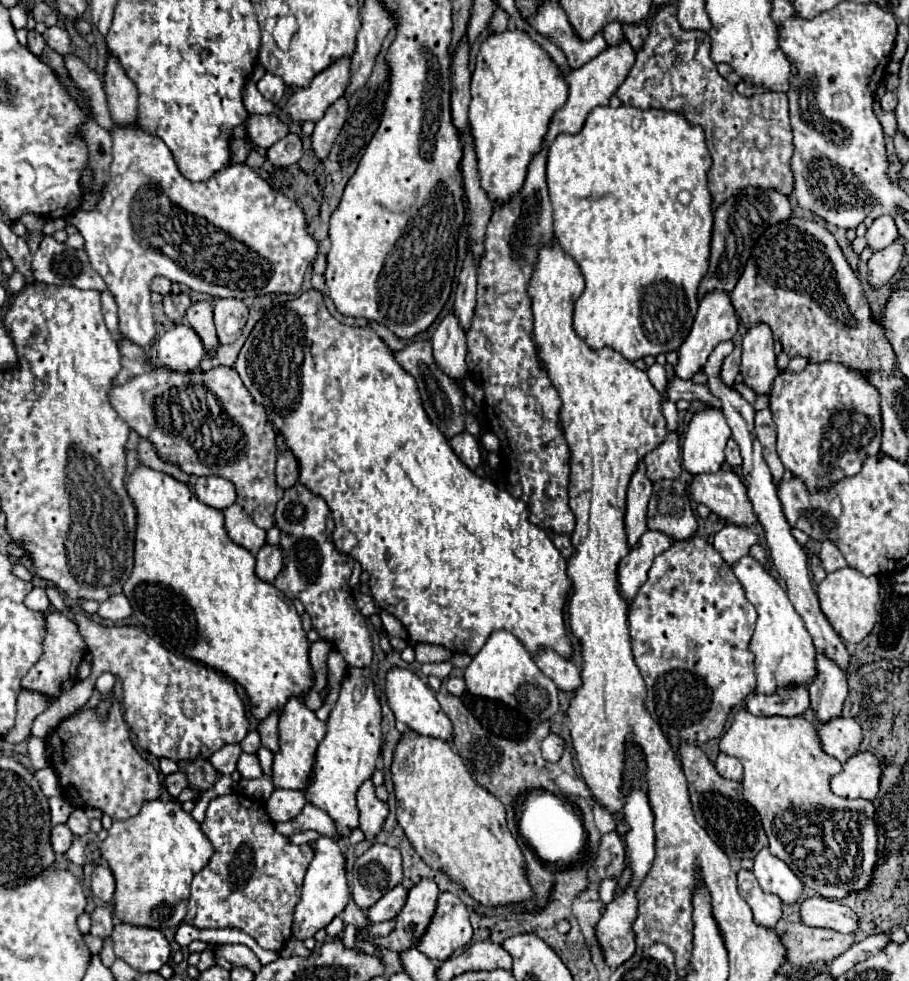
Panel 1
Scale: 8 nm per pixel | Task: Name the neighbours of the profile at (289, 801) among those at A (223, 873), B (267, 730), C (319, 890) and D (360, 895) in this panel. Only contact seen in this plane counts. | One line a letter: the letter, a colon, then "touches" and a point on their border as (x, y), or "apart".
A: touches (269, 814)
B: apart
C: apart
D: apart

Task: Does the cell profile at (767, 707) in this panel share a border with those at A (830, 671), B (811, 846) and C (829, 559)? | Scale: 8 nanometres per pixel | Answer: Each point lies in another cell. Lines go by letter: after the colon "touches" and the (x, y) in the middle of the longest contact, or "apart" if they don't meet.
A: touches (808, 697)
B: touches (769, 715)
C: apart

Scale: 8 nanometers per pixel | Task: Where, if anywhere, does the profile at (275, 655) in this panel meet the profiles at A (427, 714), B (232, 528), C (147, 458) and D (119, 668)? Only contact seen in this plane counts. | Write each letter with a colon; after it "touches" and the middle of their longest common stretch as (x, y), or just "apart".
A: apart
B: touches (231, 538)
C: touches (166, 473)
D: touches (187, 657)

